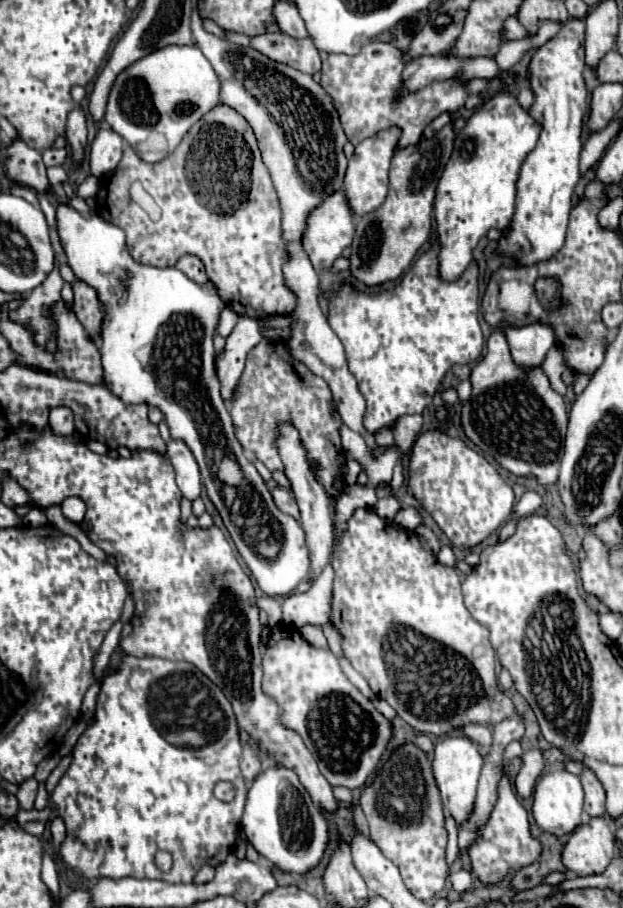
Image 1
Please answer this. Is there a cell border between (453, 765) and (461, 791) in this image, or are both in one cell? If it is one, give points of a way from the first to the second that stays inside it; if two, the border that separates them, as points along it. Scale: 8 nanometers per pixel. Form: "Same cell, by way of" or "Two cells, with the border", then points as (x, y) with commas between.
Same cell, by way of (457, 779)

